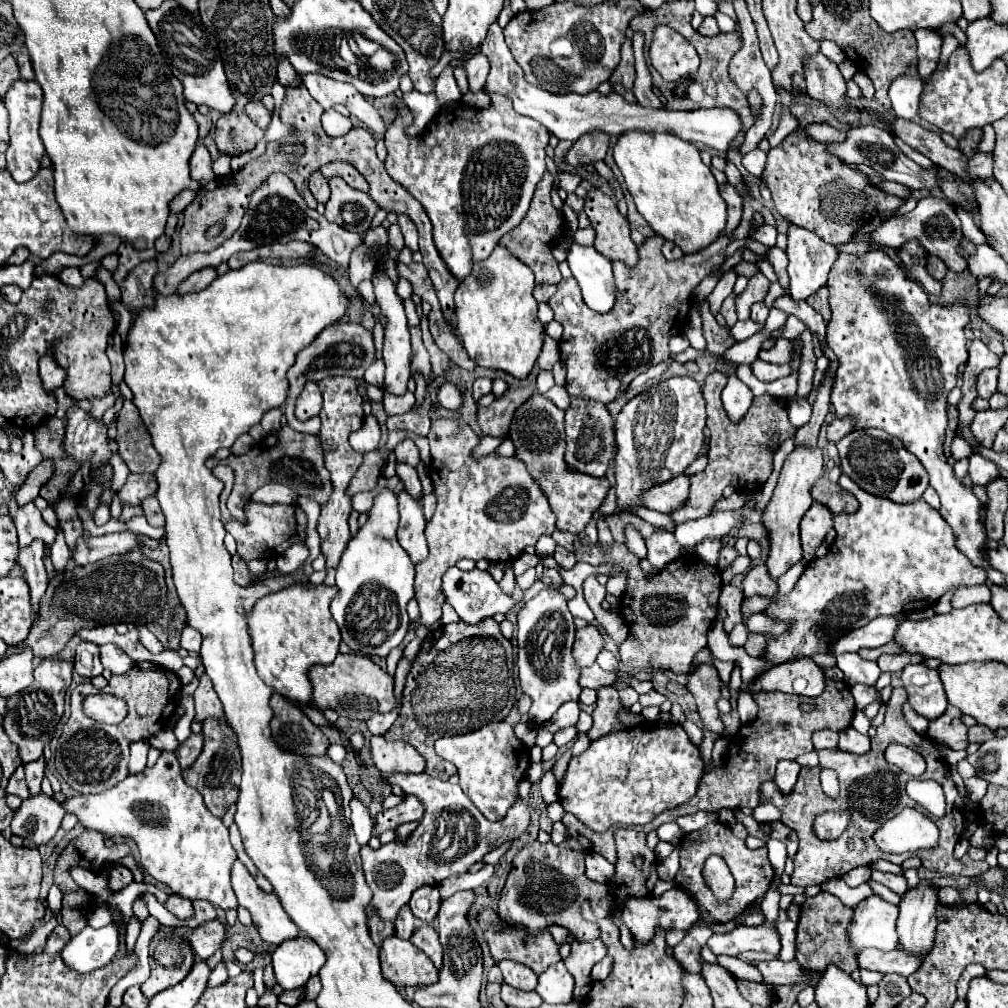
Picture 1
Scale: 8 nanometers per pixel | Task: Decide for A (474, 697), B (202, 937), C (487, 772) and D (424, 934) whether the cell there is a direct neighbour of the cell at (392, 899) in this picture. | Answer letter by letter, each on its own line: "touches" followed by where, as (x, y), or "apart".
A: touches (435, 776)
B: apart
C: touches (479, 809)
D: apart

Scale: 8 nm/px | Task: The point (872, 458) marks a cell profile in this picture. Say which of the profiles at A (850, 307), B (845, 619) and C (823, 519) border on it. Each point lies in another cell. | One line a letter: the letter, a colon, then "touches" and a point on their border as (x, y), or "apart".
A: touches (902, 444)
B: touches (877, 495)
C: apart

